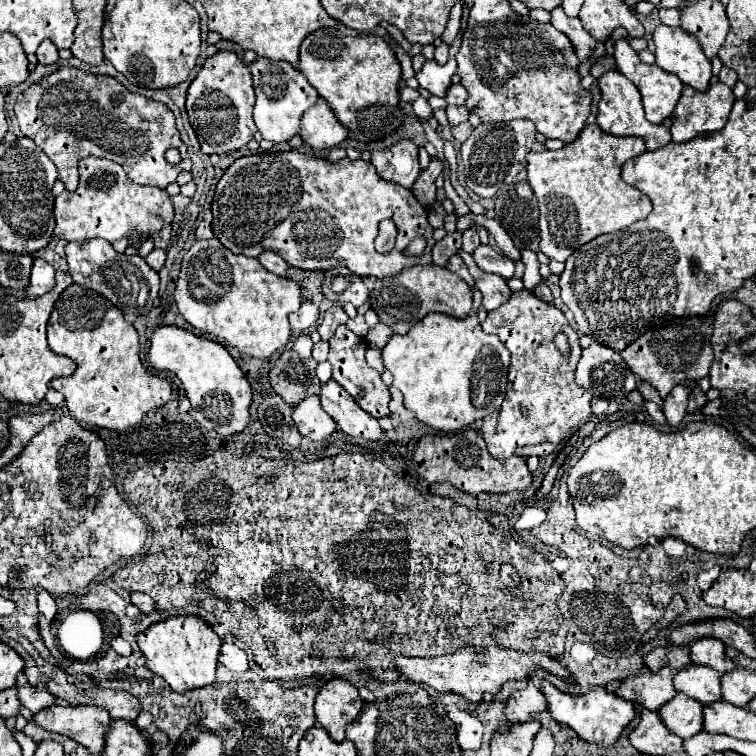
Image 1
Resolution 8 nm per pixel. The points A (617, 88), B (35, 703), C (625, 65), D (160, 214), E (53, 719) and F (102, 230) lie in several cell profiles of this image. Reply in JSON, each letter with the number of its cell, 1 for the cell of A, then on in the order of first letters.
{"A":1,"B":2,"C":3,"D":4,"E":5,"F":4}

